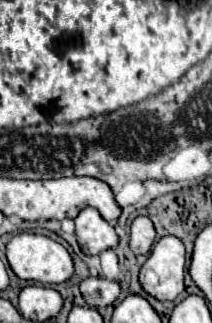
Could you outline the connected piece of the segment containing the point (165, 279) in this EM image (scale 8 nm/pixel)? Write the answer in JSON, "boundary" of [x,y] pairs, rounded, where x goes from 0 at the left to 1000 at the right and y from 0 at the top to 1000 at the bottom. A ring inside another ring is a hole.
{"boundary":[[[830,731],[755,737],[660,830],[660,879],[736,929],[821,929],[868,898],[877,774]]]}

